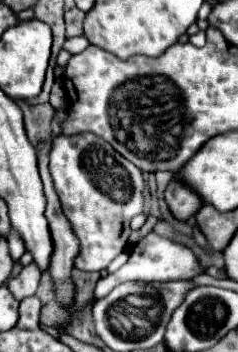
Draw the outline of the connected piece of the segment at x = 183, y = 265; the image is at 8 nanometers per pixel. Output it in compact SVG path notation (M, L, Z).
M151 231L149 235L145 235L141 241L137 241L131 247L129 261L119 271L97 281L95 299L109 295L113 291L113 287L117 287L119 283L125 283L125 281L141 281L141 283L147 281L149 283L149 281L163 281L163 279L193 279L193 277L201 275L203 271L205 271L203 265L199 263L199 259L193 255L193 251L189 247Z

